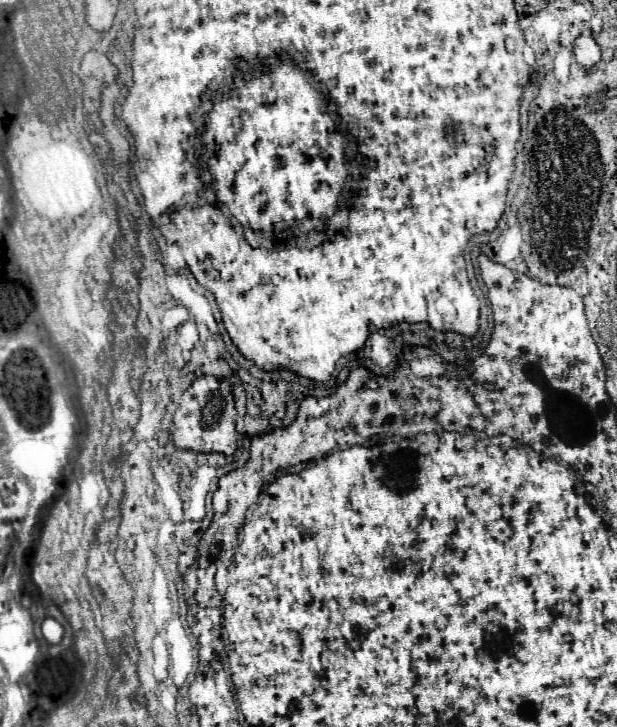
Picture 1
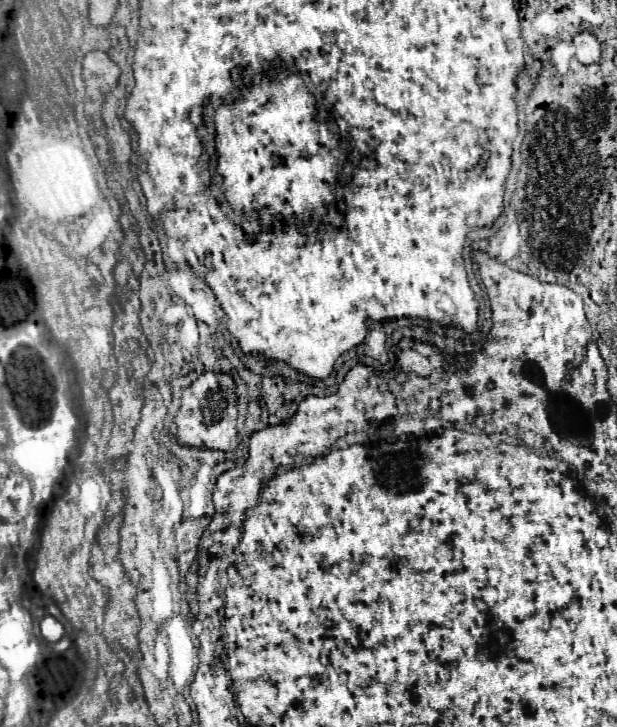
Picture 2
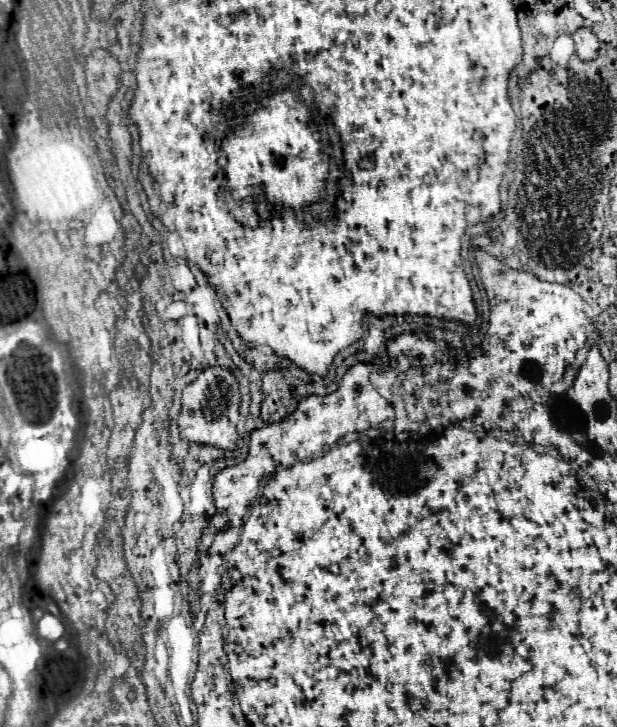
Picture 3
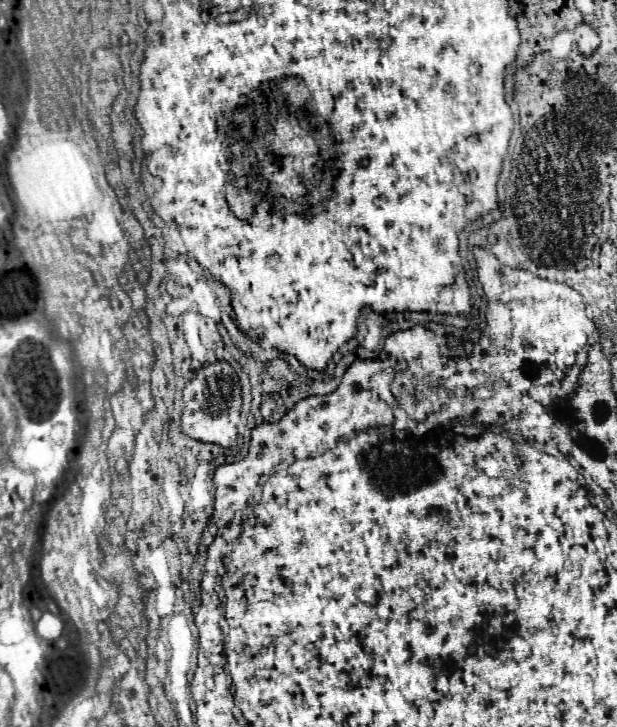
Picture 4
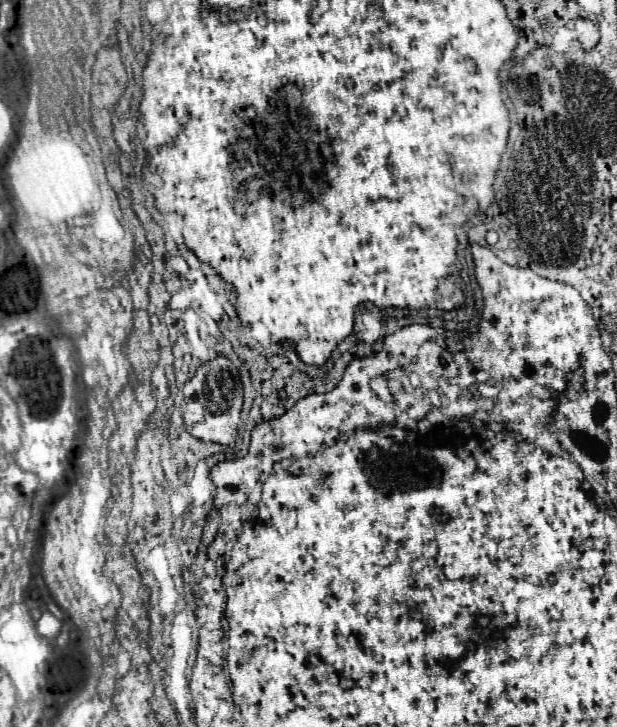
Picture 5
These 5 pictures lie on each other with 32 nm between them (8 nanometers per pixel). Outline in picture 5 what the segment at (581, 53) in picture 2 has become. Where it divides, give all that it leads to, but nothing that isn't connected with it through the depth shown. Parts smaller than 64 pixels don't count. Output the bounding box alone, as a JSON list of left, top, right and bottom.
[574,18,600,50]

